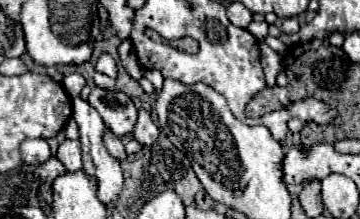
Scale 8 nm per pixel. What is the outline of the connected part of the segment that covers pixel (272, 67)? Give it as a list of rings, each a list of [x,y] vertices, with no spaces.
[[[264,41],[259,44],[260,61],[264,71],[266,85],[271,88],[276,85],[276,75],[283,69],[283,62],[281,57],[271,49]]]

